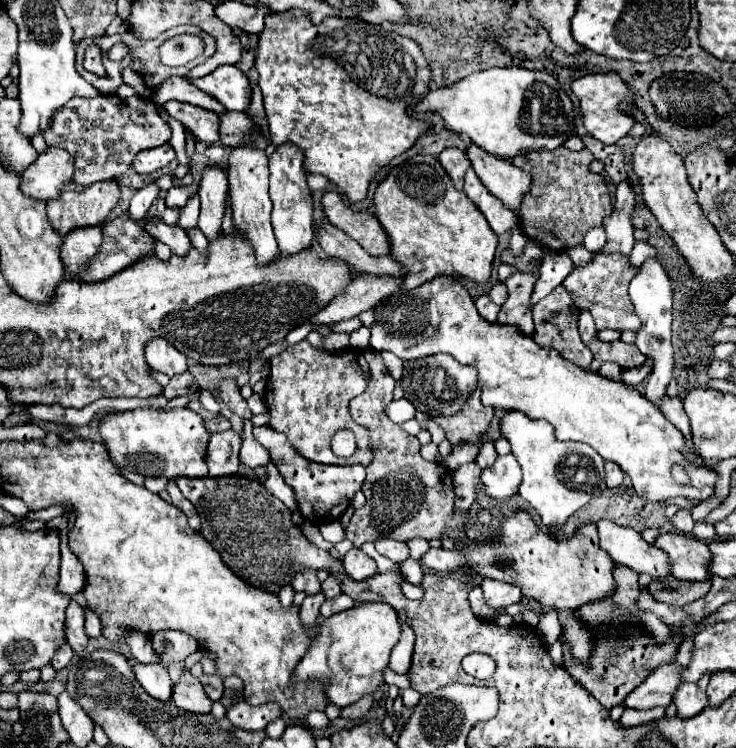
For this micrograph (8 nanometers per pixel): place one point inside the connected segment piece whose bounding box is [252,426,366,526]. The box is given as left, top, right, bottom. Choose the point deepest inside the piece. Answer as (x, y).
(320, 488)

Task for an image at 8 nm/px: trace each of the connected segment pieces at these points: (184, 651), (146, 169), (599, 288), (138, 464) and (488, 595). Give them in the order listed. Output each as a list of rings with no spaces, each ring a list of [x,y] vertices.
[[[164,630],[152,634],[152,646],[154,652],[162,658],[164,666],[170,666],[172,662],[184,662],[190,654],[198,650],[198,642],[190,634],[178,630]]]
[[[164,144],[158,148],[142,150],[142,154],[136,154],[132,166],[138,174],[150,174],[150,172],[156,172],[156,170],[168,166],[174,158],[176,158],[174,148],[170,144]]]
[[[596,254],[592,262],[588,262],[584,268],[574,268],[570,276],[566,278],[564,288],[572,294],[576,306],[580,310],[590,310],[596,322],[598,330],[632,330],[636,332],[640,326],[640,318],[634,314],[634,306],[630,302],[626,286],[630,284],[630,278],[638,274],[638,268],[630,264],[628,258],[622,258],[622,254]]]
[[[154,408],[114,412],[100,422],[100,434],[116,466],[126,466],[130,470],[134,468],[142,476],[208,476],[206,446],[210,432],[206,430],[202,416],[190,408],[174,408],[168,412]]]
[[[484,578],[480,588],[484,590],[484,600],[490,608],[504,608],[510,604],[518,604],[522,598],[522,592],[518,590],[518,586],[496,582],[490,578]]]

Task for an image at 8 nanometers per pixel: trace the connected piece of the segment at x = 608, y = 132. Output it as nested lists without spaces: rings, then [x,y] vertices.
[[[600,72],[600,74],[588,74],[572,82],[572,92],[580,100],[580,112],[584,116],[584,126],[586,130],[598,138],[604,144],[616,144],[620,138],[624,138],[632,126],[636,124],[634,116],[630,112],[620,110],[620,104],[634,106],[636,104],[636,90],[632,90],[620,76],[618,72]]]

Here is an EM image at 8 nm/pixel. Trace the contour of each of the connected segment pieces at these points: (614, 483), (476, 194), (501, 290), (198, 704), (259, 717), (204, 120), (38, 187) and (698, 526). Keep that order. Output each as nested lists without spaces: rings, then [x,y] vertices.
[[[606,462],[604,468],[606,468],[606,486],[608,488],[618,488],[622,484],[622,480],[624,480],[622,468],[618,464],[614,464],[614,462]]]
[[[470,168],[466,170],[466,178],[464,178],[464,192],[466,196],[478,206],[478,210],[486,216],[490,228],[496,234],[504,234],[504,232],[512,232],[514,228],[518,228],[518,218],[512,210],[504,208],[502,202],[498,202],[494,198],[494,194],[490,194],[490,190],[486,190],[486,186],[482,186],[482,182],[476,178],[476,172]]]
[[[498,282],[492,290],[490,290],[490,300],[494,302],[494,304],[498,304],[498,306],[502,306],[504,302],[506,302],[506,298],[508,298],[508,292],[506,292],[506,286],[502,284],[502,282]]]
[[[188,670],[182,672],[180,682],[174,686],[172,700],[178,708],[186,708],[194,714],[208,714],[212,710],[212,700],[206,696],[198,678],[194,678]]]
[[[236,702],[232,708],[228,708],[226,716],[238,728],[244,728],[246,731],[258,731],[264,730],[264,726],[268,722],[282,716],[282,710],[274,702],[268,702],[262,706],[250,706],[246,702]]]
[[[166,102],[164,104],[166,112],[180,120],[188,130],[192,130],[196,134],[198,140],[214,144],[220,140],[218,136],[218,114],[192,106],[192,104],[184,104],[184,102]]]
[[[48,148],[46,154],[40,154],[36,162],[32,162],[24,172],[22,172],[22,184],[20,184],[20,190],[34,198],[34,200],[42,200],[42,202],[48,202],[48,200],[54,200],[54,198],[60,198],[60,190],[66,182],[72,182],[74,178],[74,158],[70,154],[66,154],[66,150],[60,150],[60,148]]]
[[[699,521],[694,524],[692,535],[700,539],[715,539],[717,537],[714,526],[706,523],[705,521]]]

